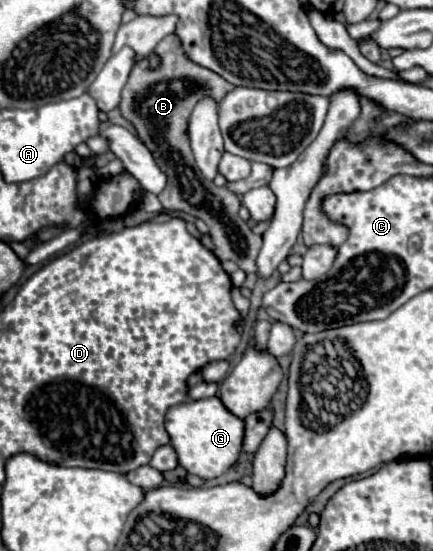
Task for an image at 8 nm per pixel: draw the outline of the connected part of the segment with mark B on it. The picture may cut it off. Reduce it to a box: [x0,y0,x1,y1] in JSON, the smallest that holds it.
[120,33,262,273]

